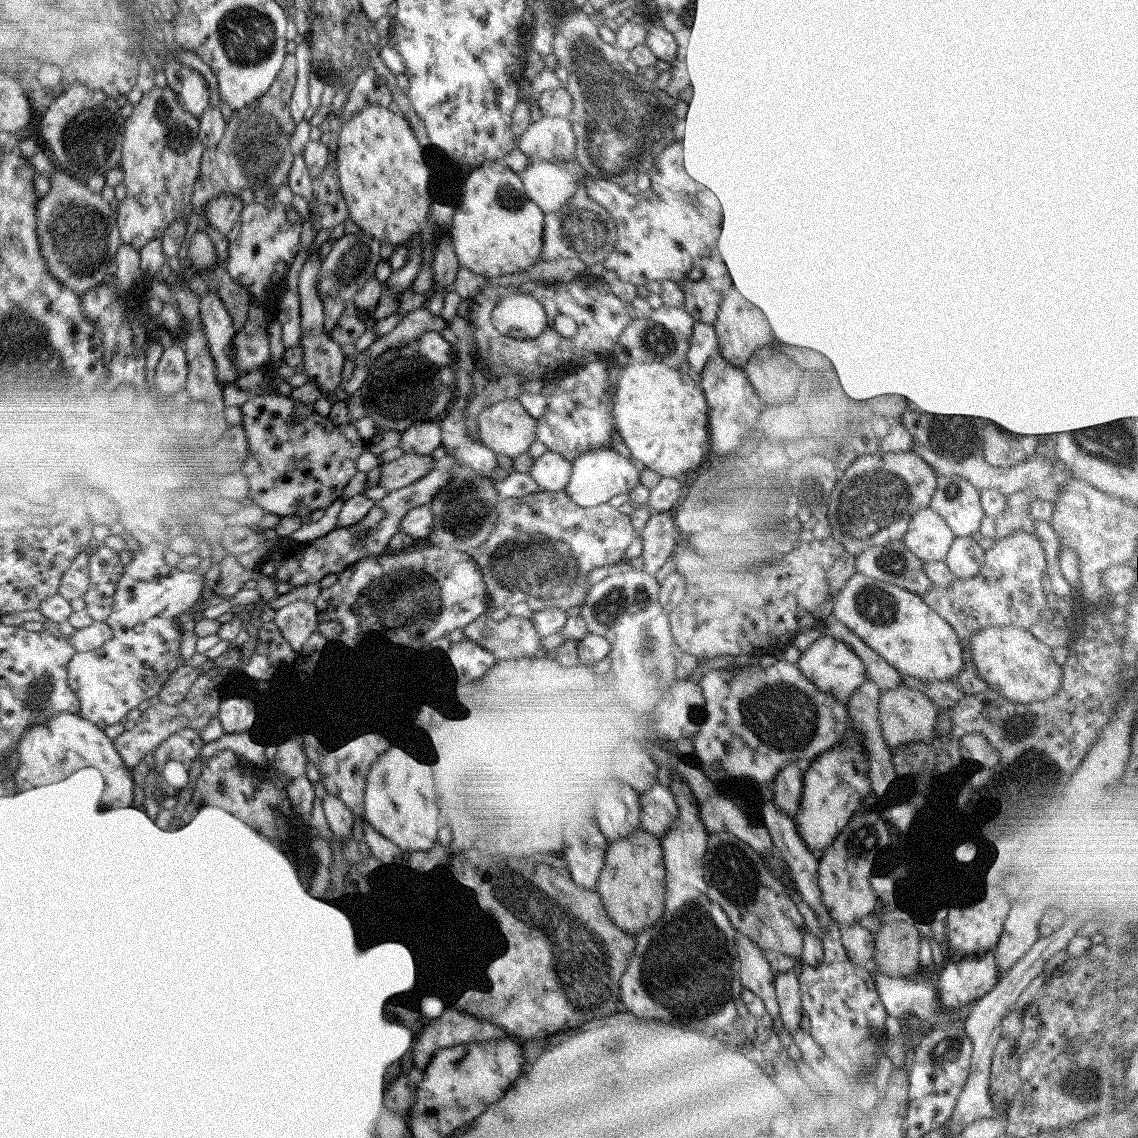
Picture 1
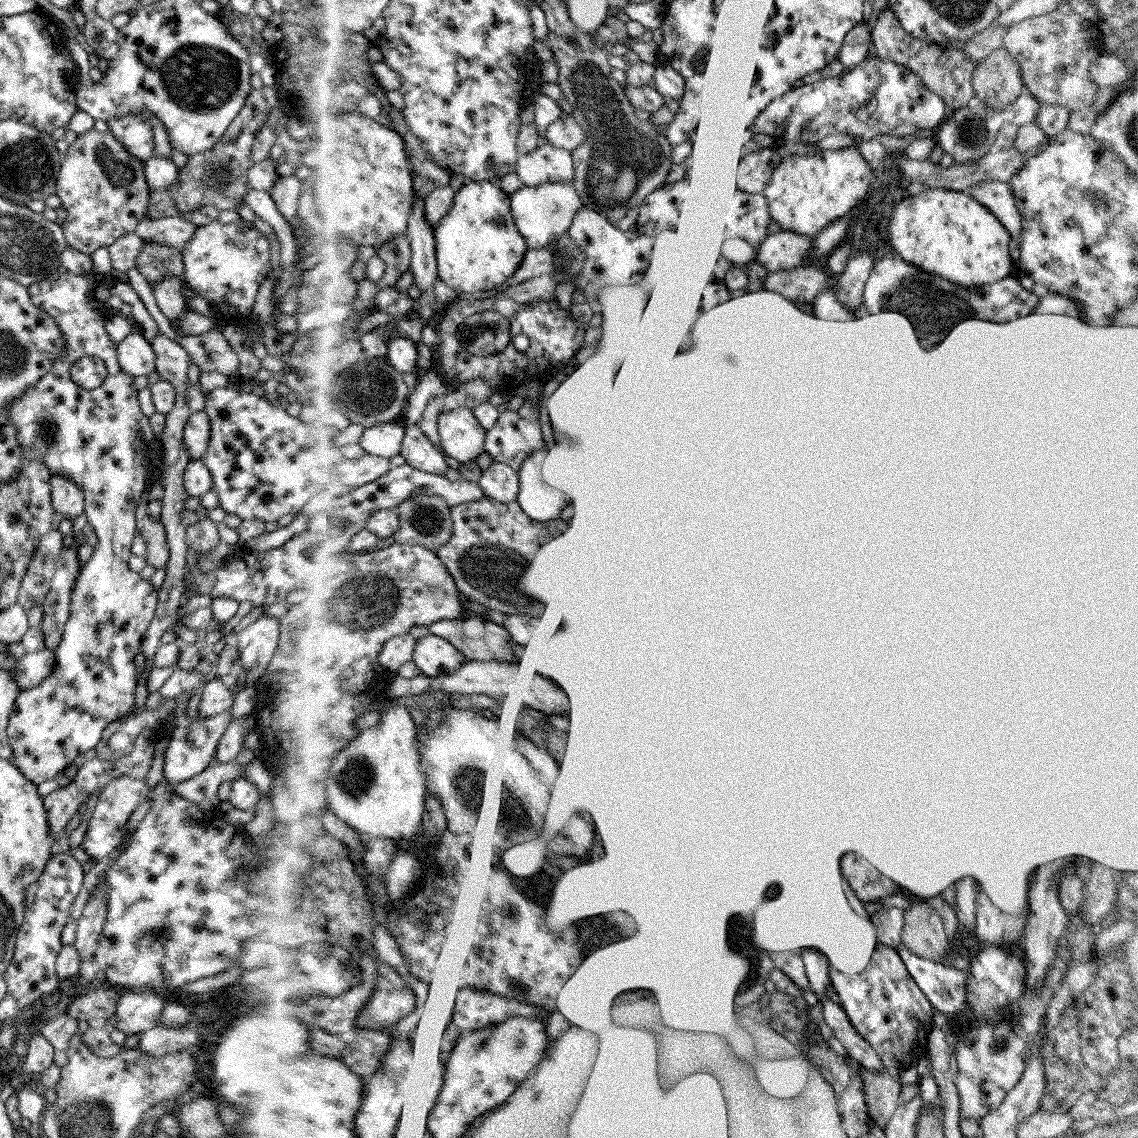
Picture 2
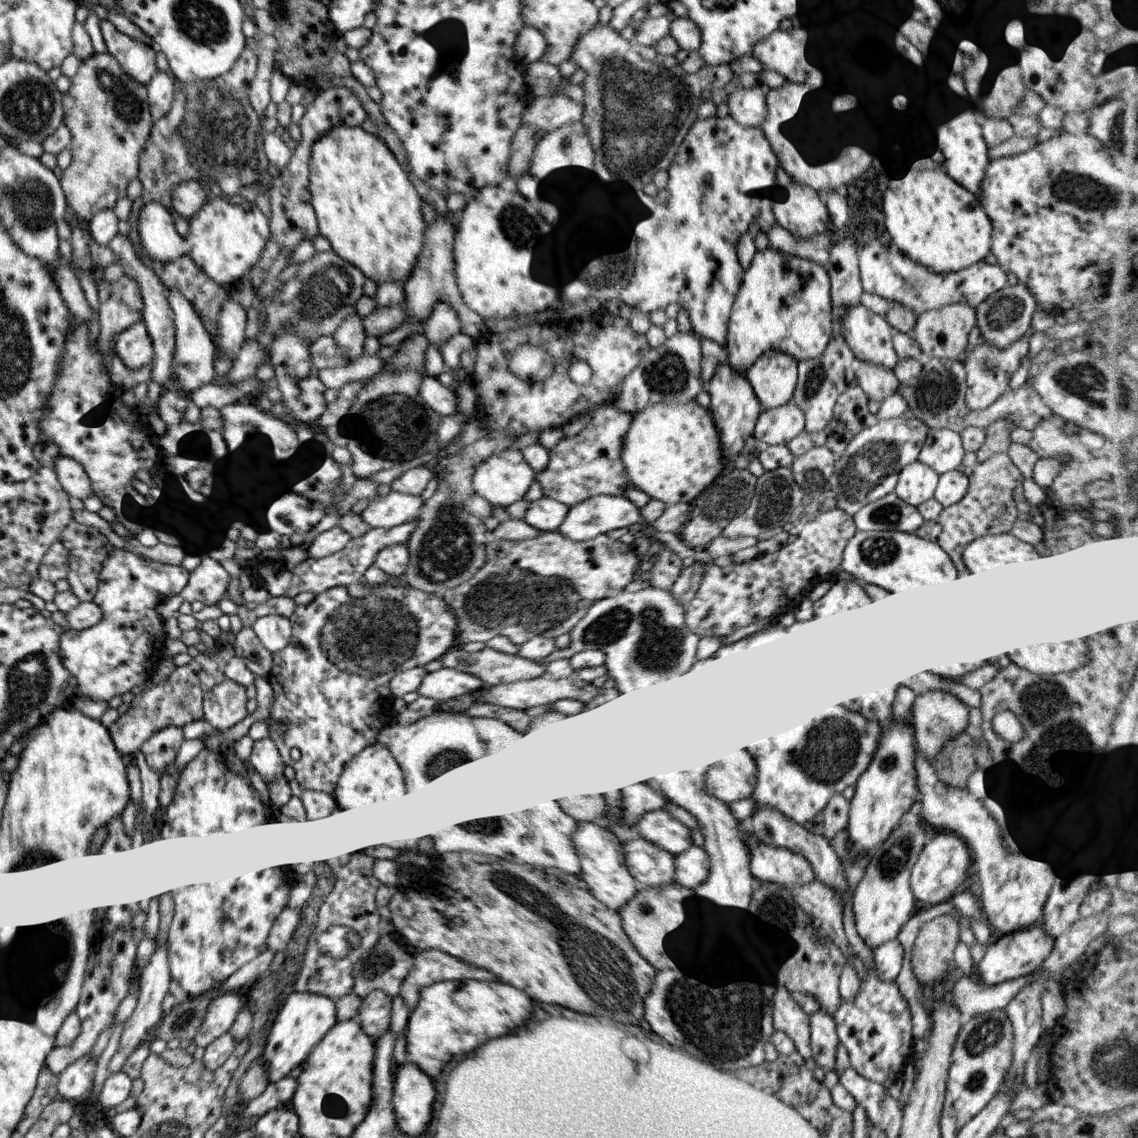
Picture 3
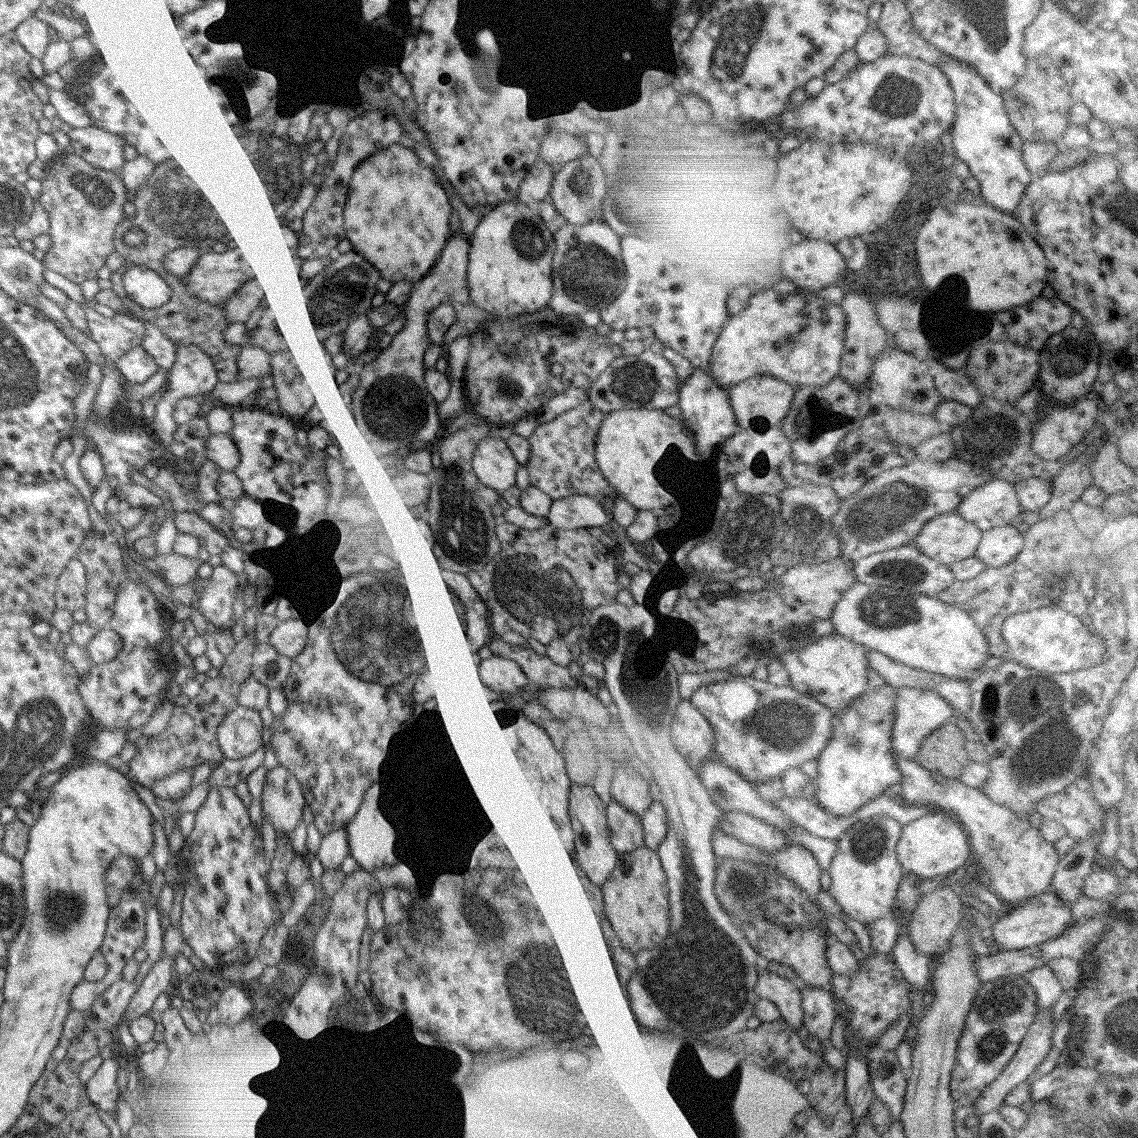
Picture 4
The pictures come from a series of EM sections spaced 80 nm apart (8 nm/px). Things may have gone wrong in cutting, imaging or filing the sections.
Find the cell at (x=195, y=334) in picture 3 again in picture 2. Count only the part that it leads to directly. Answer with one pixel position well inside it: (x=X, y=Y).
(x=168, y=292)

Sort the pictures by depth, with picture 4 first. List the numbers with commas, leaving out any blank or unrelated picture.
4, 3, 1, 2

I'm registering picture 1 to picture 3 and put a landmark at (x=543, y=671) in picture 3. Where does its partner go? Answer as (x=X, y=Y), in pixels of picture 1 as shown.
(x=557, y=654)

